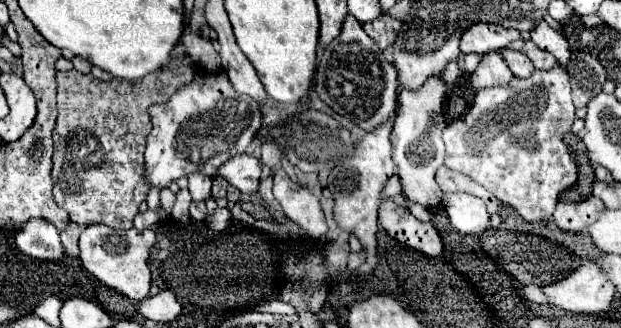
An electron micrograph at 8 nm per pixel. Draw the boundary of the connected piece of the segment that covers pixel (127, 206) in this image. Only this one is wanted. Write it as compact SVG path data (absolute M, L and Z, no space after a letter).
M190 57L172 59L162 73L152 73L148 79L138 83L112 79L112 81L98 81L92 75L82 75L76 69L72 71L58 71L58 119L52 133L54 141L62 141L58 149L54 149L54 167L52 167L52 181L54 181L54 199L56 203L70 213L70 221L74 223L102 223L112 229L132 229L132 219L138 213L138 205L146 197L146 185L142 183L142 159L144 159L144 145L146 135L152 129L150 121L150 105L166 103L180 87L188 85L196 77L194 61Z

